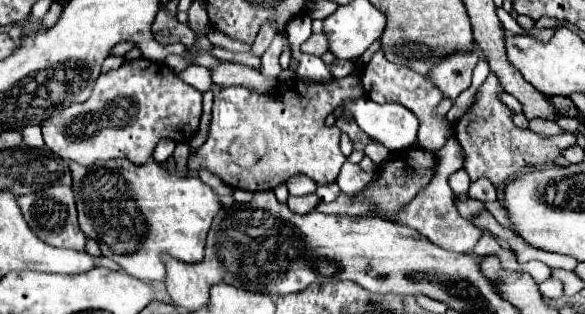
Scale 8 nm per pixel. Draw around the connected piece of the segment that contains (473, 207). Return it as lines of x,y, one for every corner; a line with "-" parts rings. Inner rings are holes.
467,198
465,201
457,201
457,210
462,217
473,221
473,217
477,217
479,213
486,210
485,203
479,200

